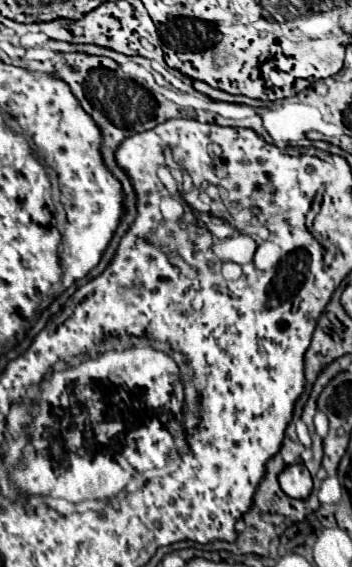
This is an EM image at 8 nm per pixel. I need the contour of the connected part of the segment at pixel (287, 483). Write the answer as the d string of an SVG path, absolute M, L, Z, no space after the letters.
M303 464L287 466L279 476L279 484L281 484L283 492L287 496L293 496L295 500L307 500L311 496L311 488L313 488L311 474Z

